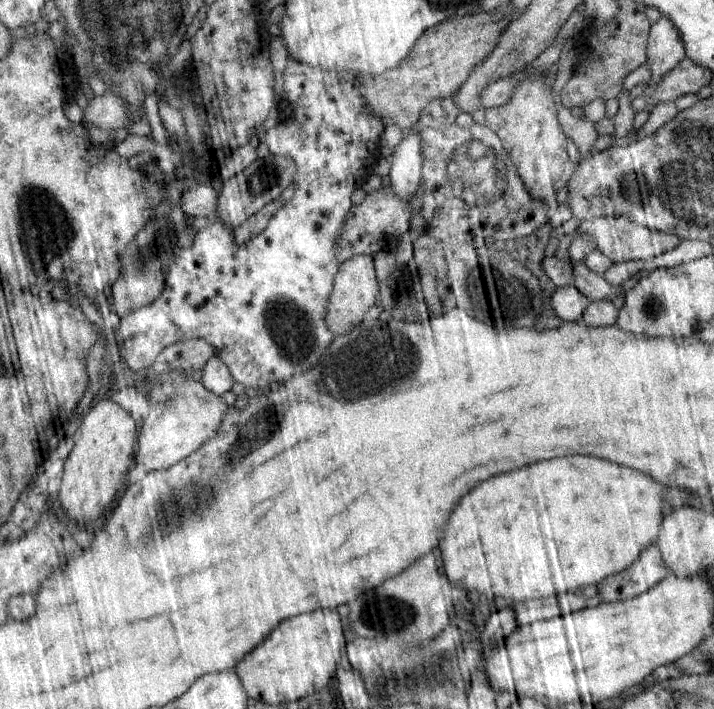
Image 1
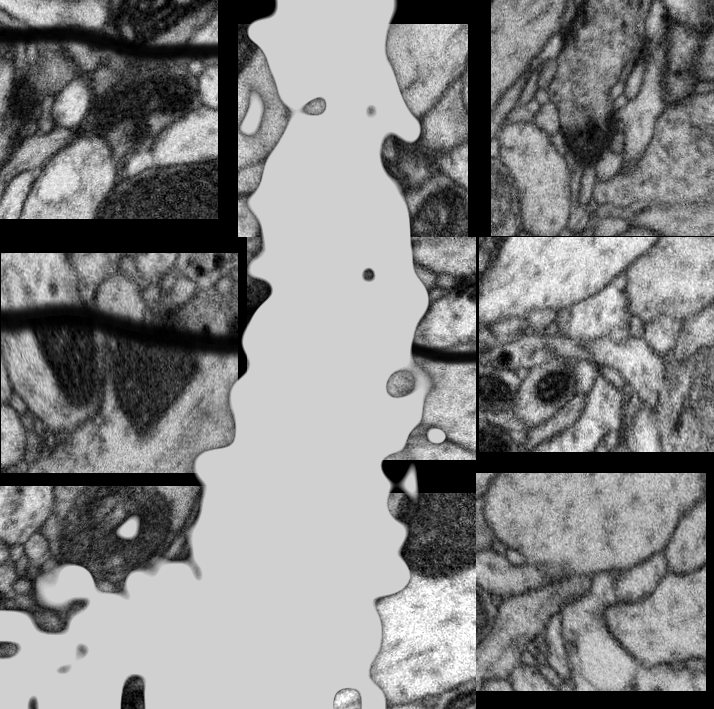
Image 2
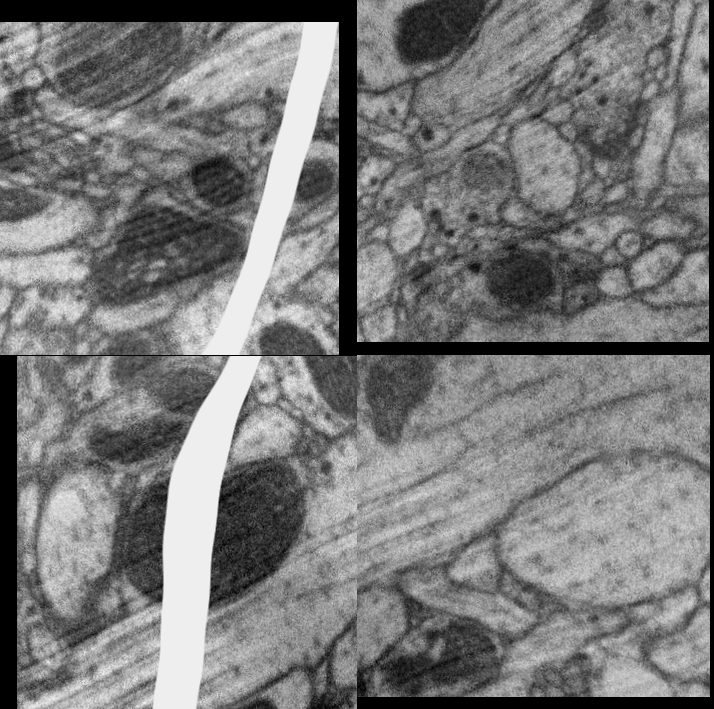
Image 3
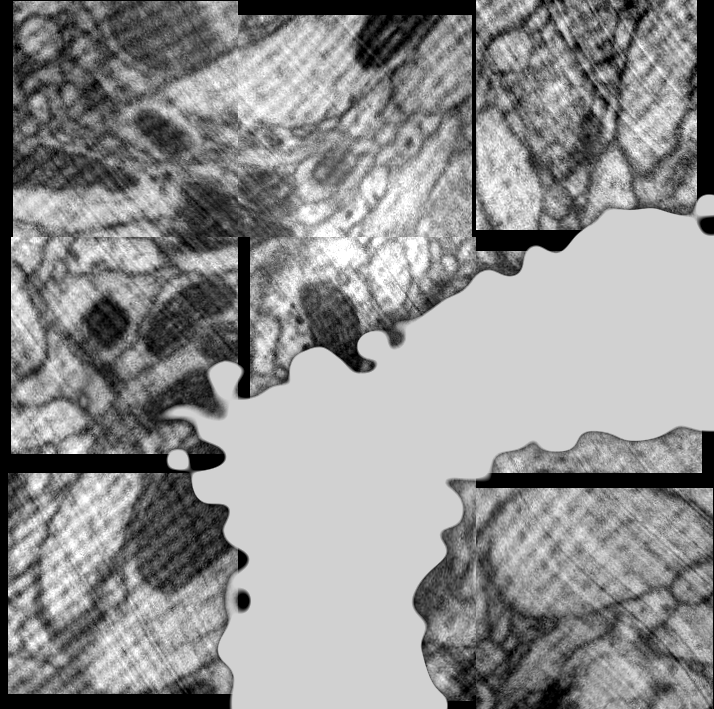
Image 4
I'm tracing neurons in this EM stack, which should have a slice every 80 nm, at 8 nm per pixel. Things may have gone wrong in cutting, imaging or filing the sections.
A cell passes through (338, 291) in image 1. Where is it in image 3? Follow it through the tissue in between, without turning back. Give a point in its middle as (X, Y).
(373, 271)

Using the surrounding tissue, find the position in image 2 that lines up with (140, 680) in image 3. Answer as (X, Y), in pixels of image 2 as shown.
(415, 661)

